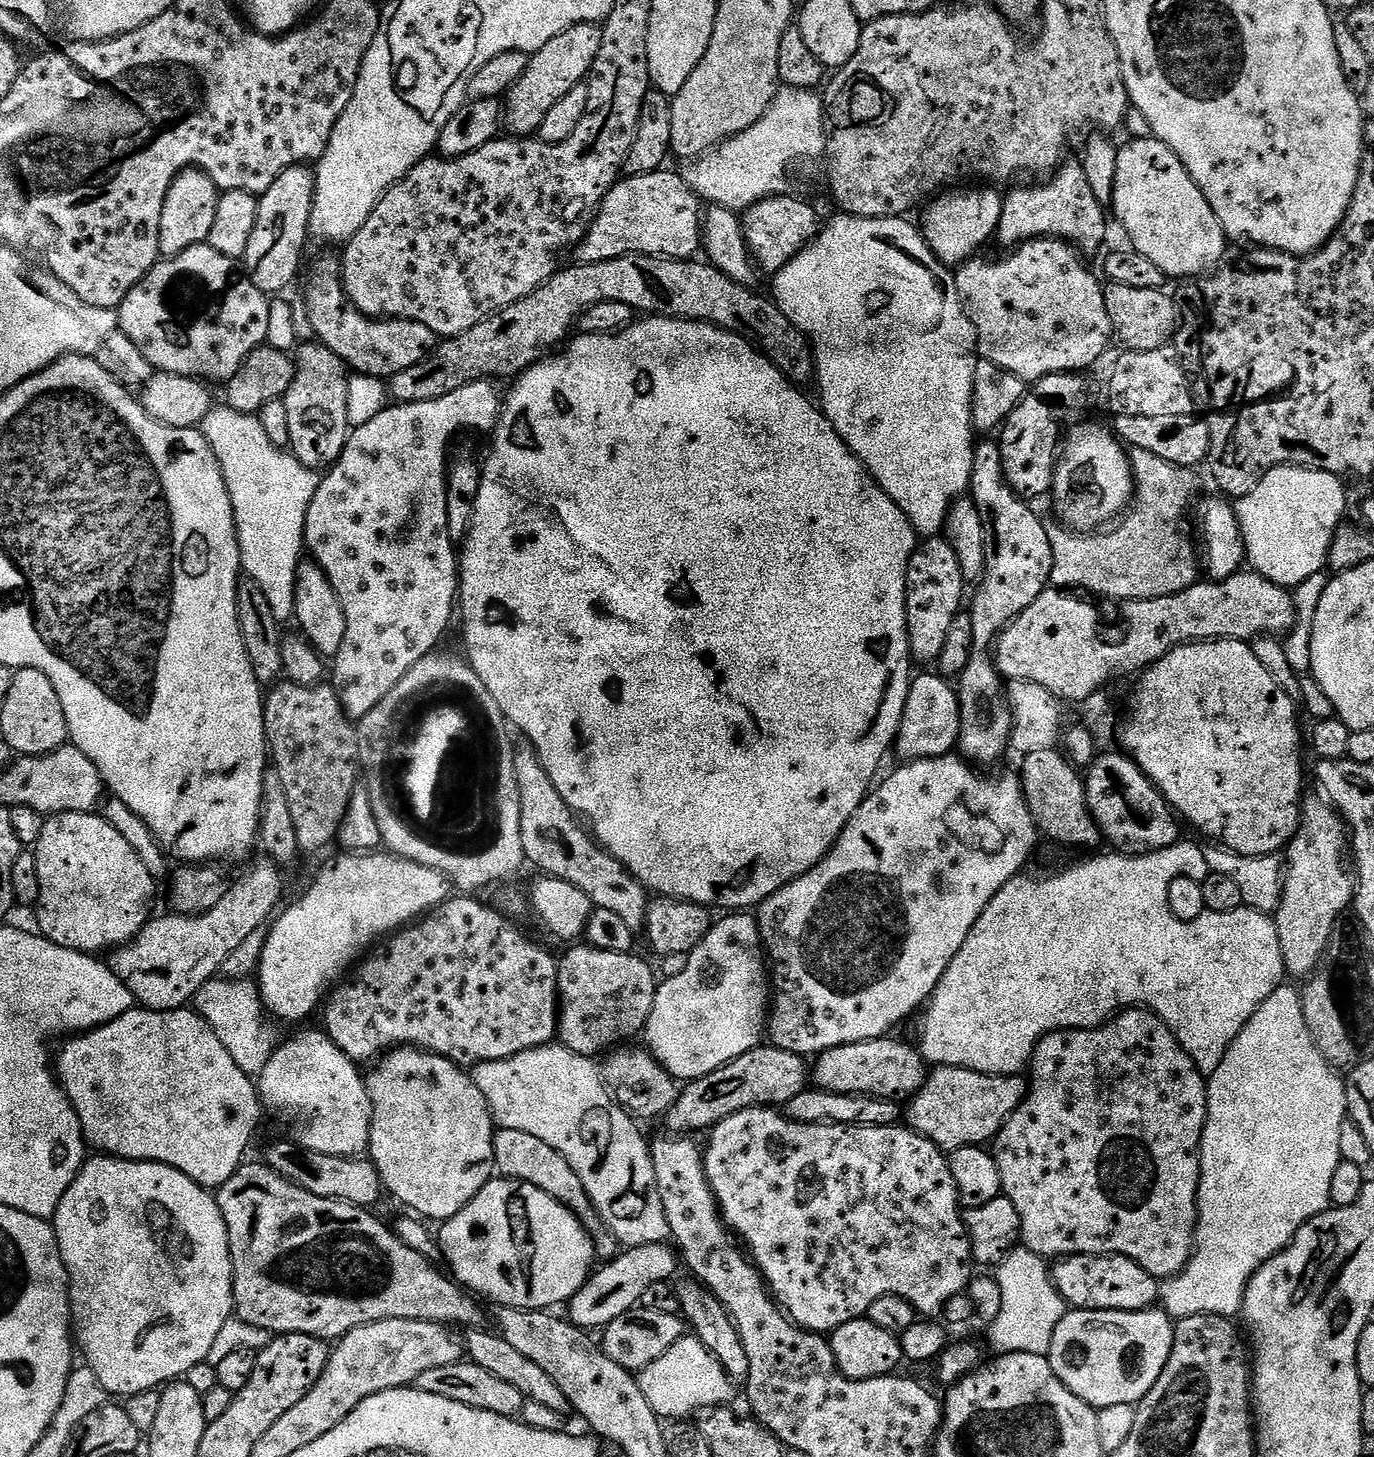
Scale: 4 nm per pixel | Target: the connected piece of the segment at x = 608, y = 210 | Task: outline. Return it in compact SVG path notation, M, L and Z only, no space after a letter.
M661 170L645 176L628 176L617 180L595 213L584 239L575 249L575 252L577 251L576 257L574 257L575 263L606 262L619 256L663 256L670 260L693 259L697 255L695 252L699 253L702 248L706 219L702 208L700 212L702 201L679 171L668 171Z

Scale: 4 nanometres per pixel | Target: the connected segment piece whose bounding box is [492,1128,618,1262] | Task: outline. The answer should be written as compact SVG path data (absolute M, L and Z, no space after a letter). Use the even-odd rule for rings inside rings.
M500 1128L493 1135L494 1158L496 1159L496 1172L501 1177L510 1180L524 1180L527 1184L538 1186L538 1190L546 1190L558 1202L562 1202L575 1214L582 1222L582 1226L591 1236L594 1245L594 1252L601 1261L607 1262L617 1255L618 1245L616 1239L612 1237L608 1227L598 1210L592 1204L592 1200L586 1194L586 1186L582 1186L582 1178L574 1174L574 1166L554 1150L554 1146L546 1146L542 1138L534 1138L534 1134L526 1134L526 1130L506 1130Z

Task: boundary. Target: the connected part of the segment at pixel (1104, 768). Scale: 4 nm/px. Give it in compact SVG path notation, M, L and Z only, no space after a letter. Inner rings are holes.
M1101 751L1087 765L1084 776L1086 802L1094 822L1100 828L1101 837L1107 843L1109 840L1116 847L1113 849L1117 853L1130 856L1145 856L1163 848L1175 849L1181 825L1172 807L1156 789L1156 783L1136 765L1135 760L1123 751L1120 752Z

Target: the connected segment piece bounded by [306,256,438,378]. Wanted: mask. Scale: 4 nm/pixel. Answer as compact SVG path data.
M324 256L313 266L312 277L308 280L306 311L312 336L334 350L341 362L356 374L391 378L402 370L410 370L410 366L418 366L438 343L436 332L416 320L377 318L346 306L342 264L337 257L335 260L332 256Z

